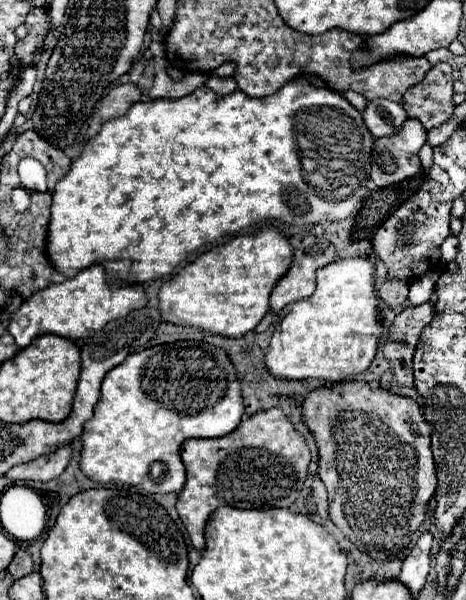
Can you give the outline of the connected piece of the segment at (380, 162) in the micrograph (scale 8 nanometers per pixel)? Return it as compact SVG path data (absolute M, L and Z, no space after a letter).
M407 119L401 133L393 139L377 139L373 149L373 171L371 179L377 187L387 187L413 177L419 169L419 149L427 141L427 131L421 129L419 121Z

